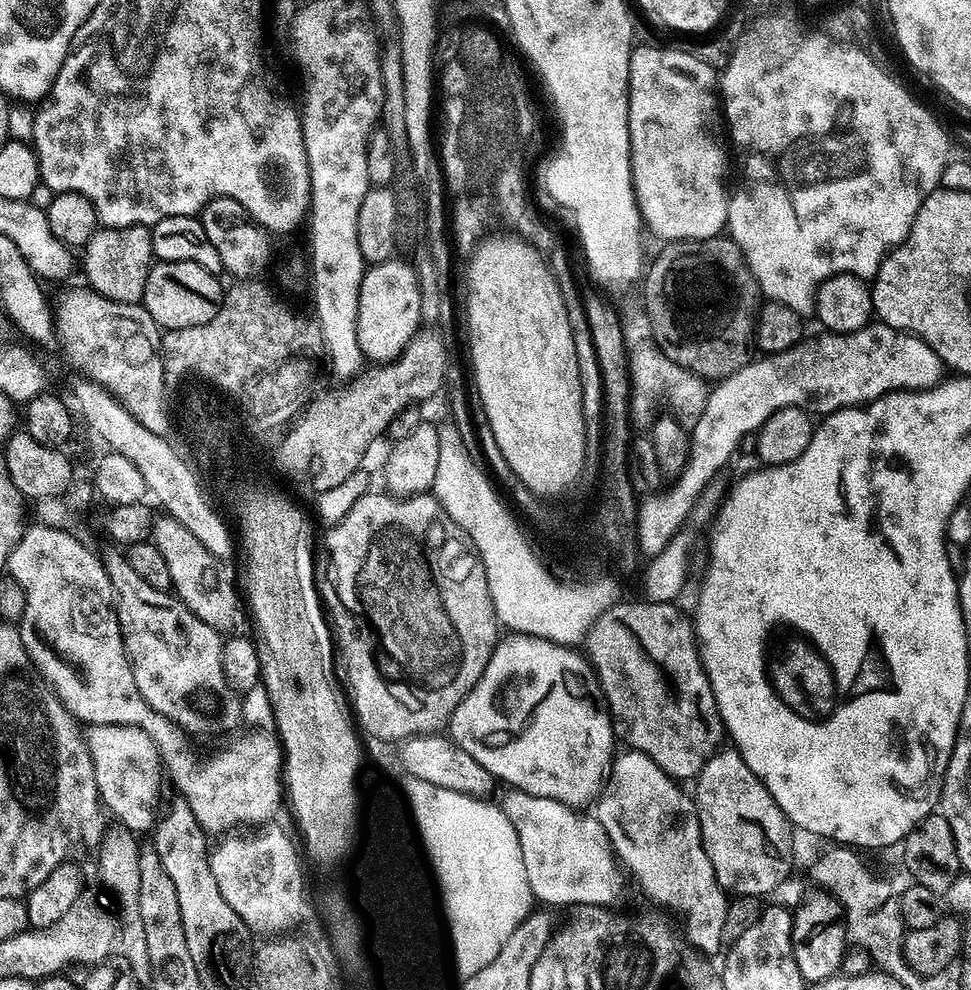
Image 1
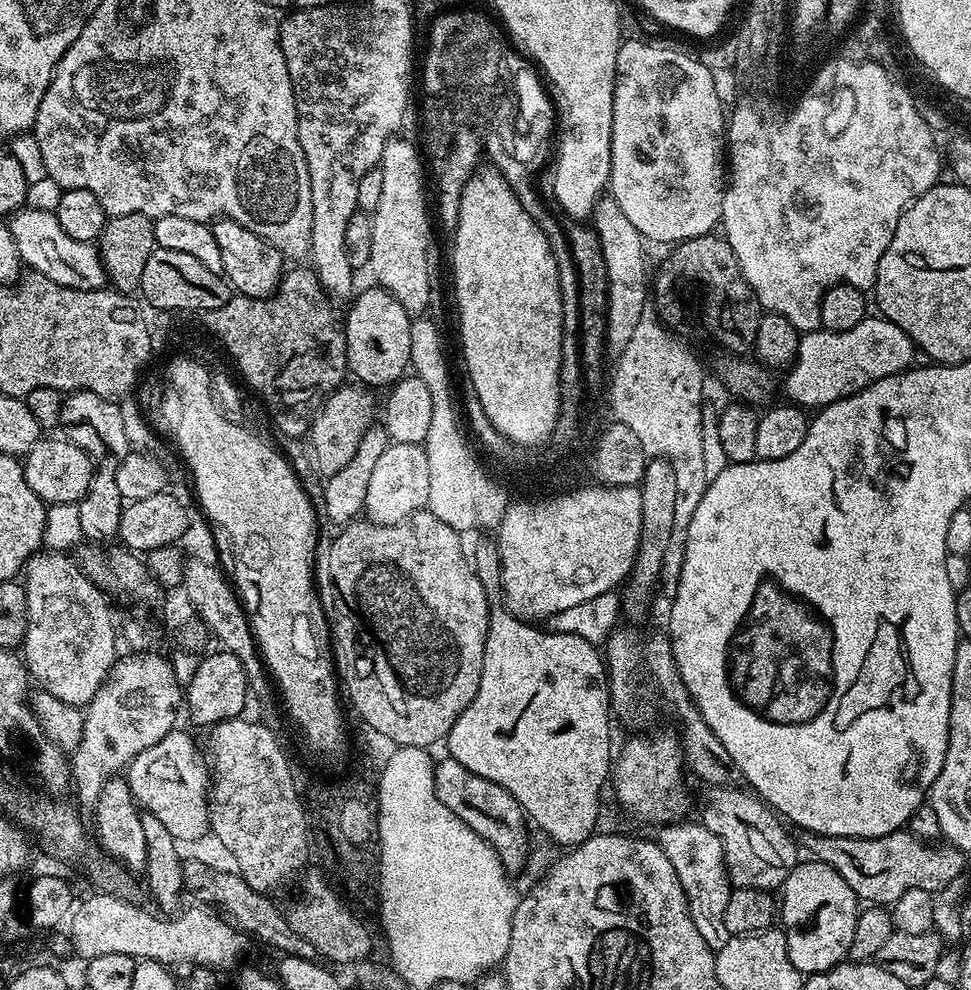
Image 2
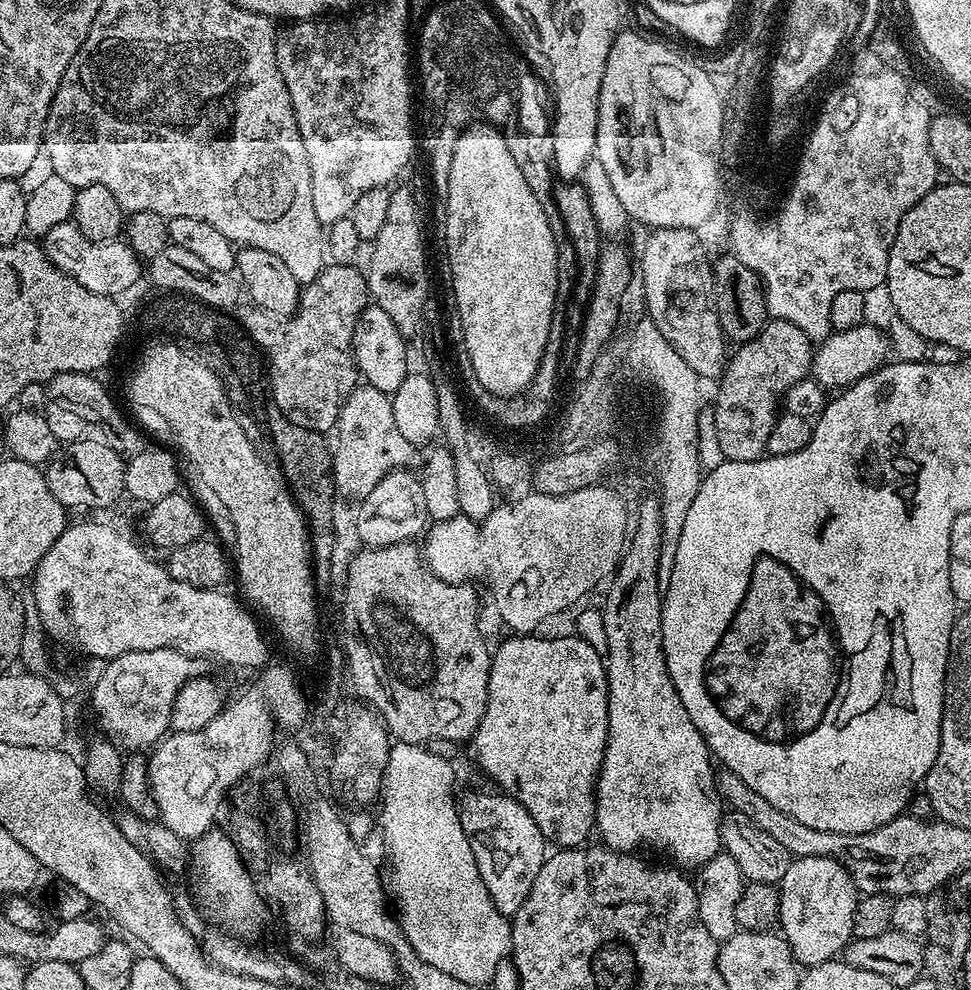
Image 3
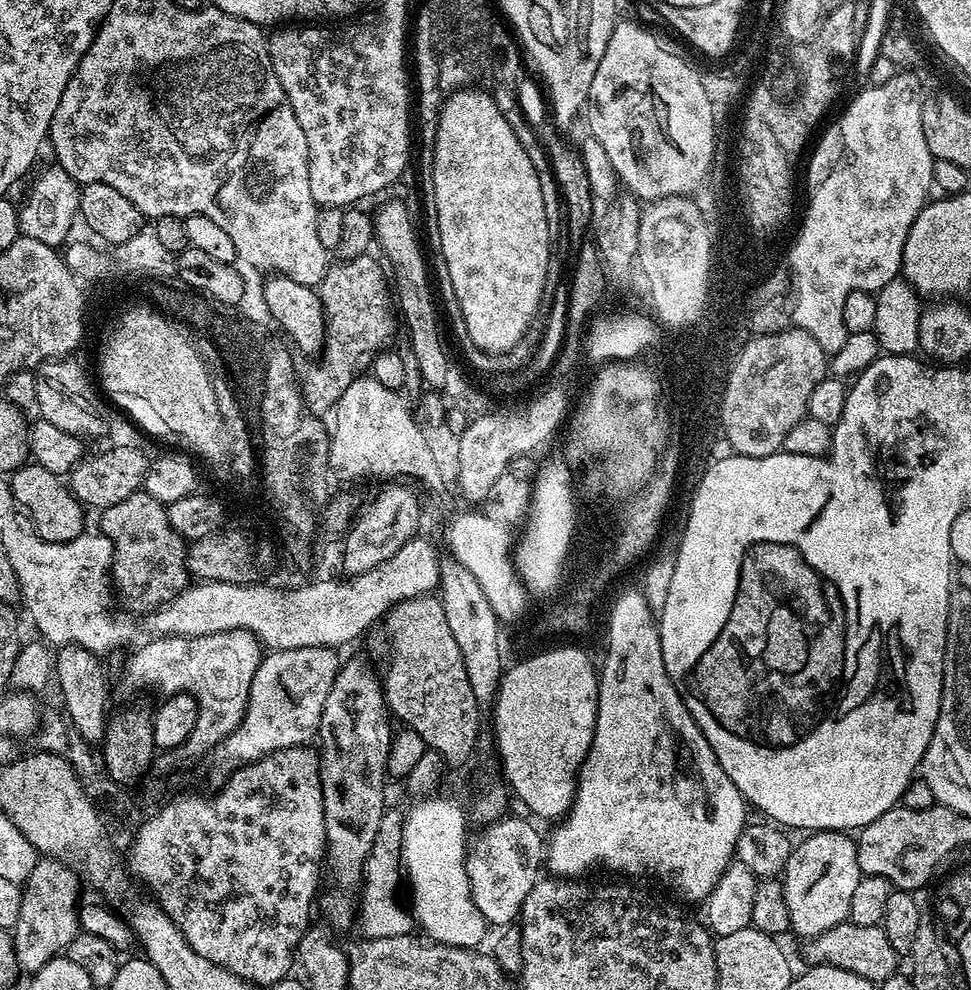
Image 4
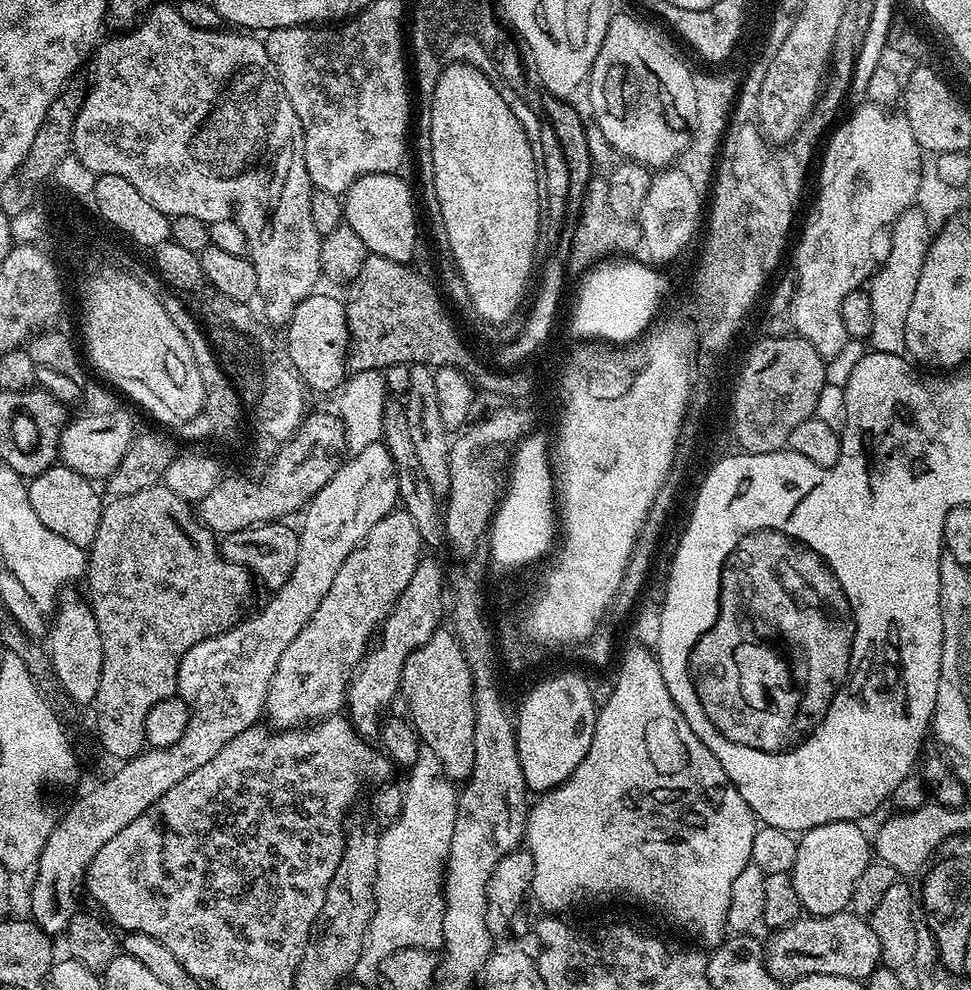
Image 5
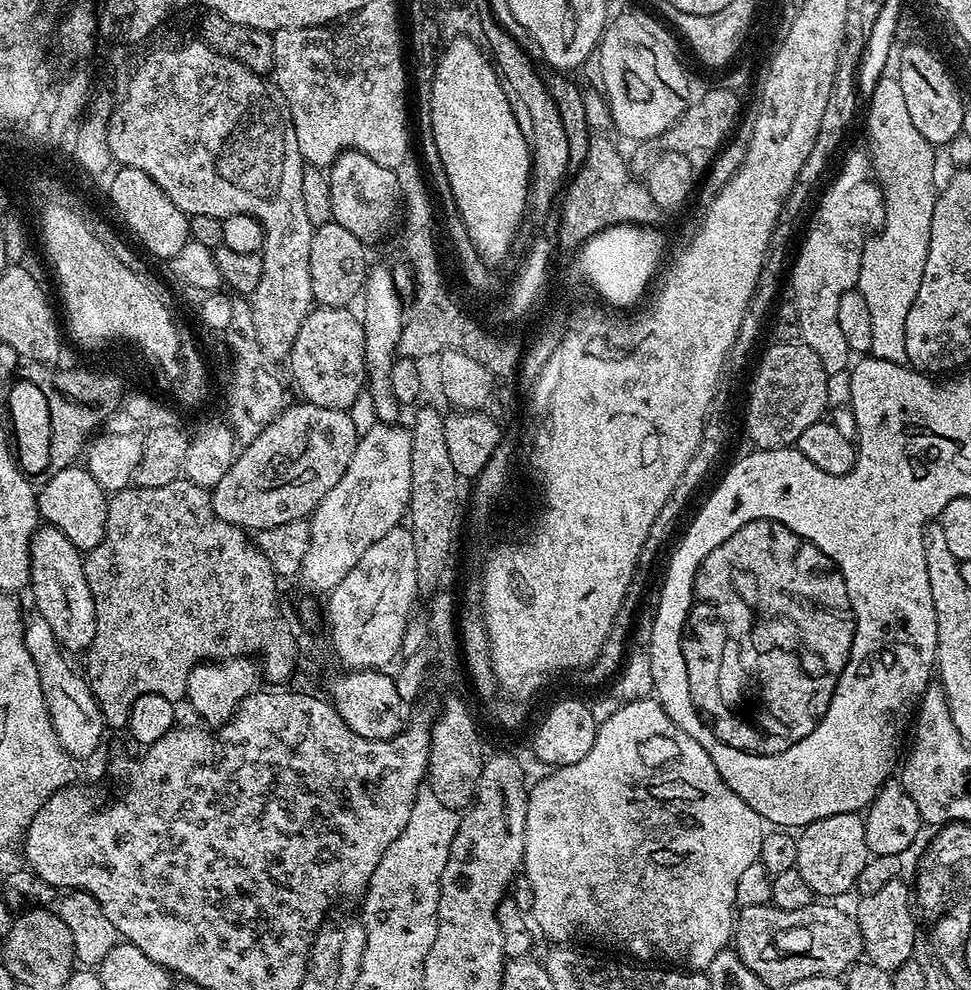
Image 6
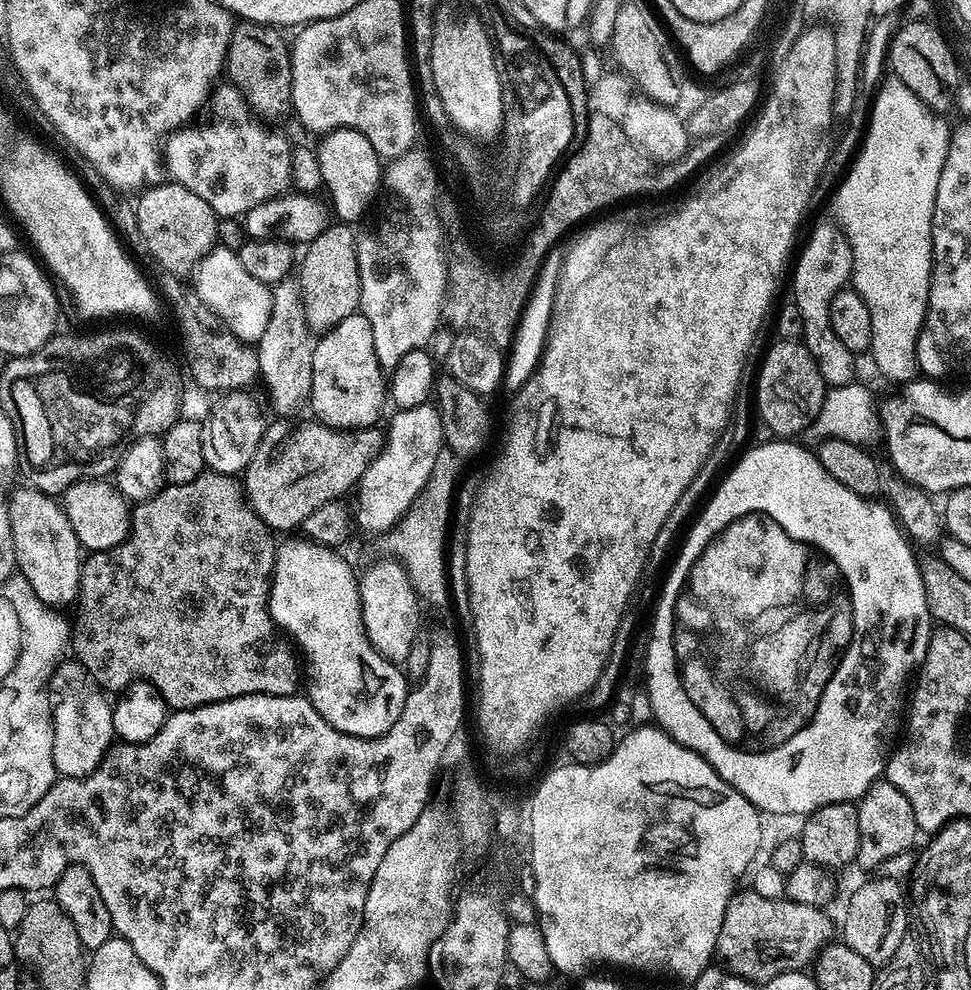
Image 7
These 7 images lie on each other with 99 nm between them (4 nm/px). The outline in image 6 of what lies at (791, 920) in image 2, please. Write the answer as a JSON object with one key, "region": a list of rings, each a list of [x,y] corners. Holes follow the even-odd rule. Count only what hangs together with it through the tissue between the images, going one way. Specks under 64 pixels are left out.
{"region":[[[860,812],[830,814],[830,818],[818,818],[804,825],[796,836],[798,842],[798,862],[795,869],[813,894],[820,898],[844,896],[855,889],[858,874],[866,866],[869,858],[866,846],[866,826]]]}

